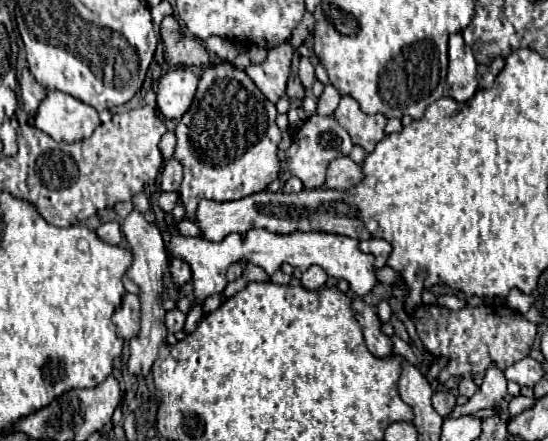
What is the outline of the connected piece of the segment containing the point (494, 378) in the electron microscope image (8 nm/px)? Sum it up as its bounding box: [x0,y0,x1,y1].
[449,363,507,419]

